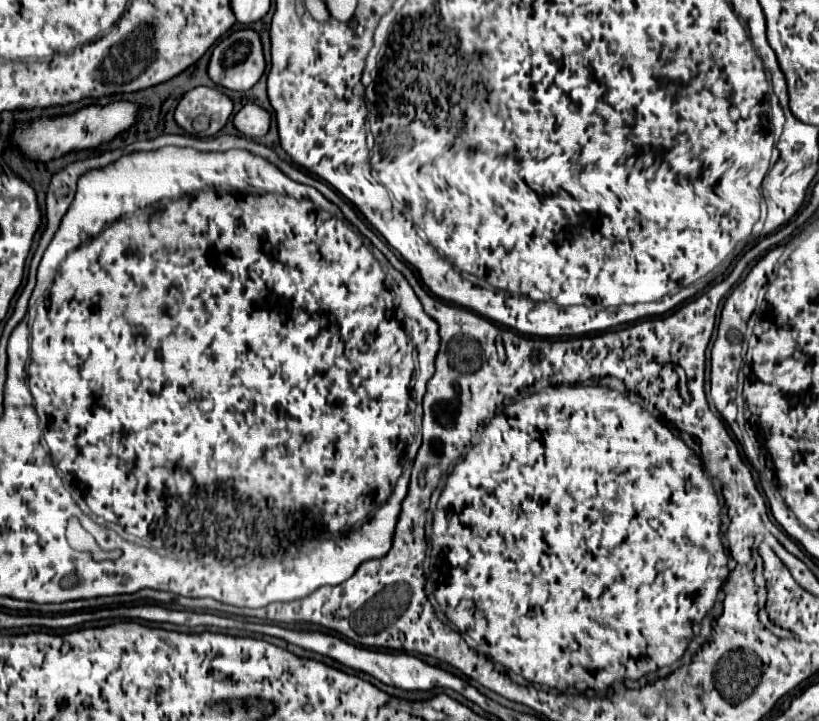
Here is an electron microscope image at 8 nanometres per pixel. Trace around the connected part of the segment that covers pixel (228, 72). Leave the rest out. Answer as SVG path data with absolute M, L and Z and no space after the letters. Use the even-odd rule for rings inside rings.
M237 30L233 34L229 34L227 38L223 38L211 52L211 60L207 66L207 74L209 78L217 84L223 86L227 90L233 92L245 92L249 88L255 86L255 82L261 78L265 70L265 58L263 58L263 48L261 48L261 40L259 34L253 30Z

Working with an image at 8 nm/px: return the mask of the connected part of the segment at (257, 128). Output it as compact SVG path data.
M247 104L243 106L235 118L233 118L233 126L243 134L243 136L249 136L249 138L259 138L259 136L265 136L267 130L269 130L269 122L271 122L271 116L269 112L265 112L261 106L257 104Z

